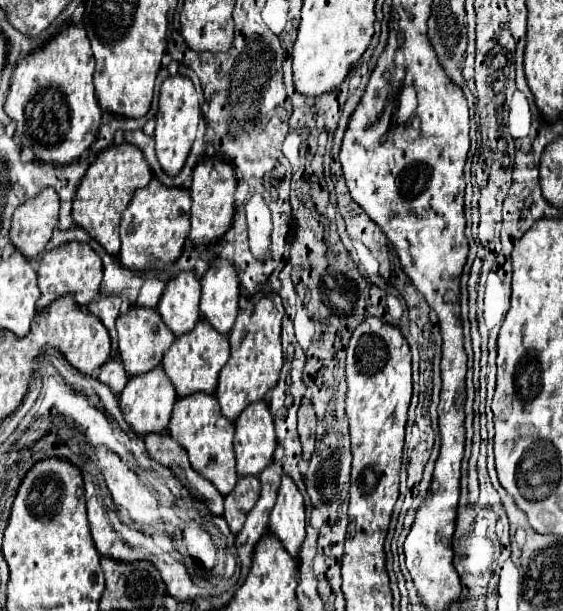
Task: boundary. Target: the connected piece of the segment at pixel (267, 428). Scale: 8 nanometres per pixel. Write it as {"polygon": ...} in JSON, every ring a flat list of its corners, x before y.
{"polygon":[[262,399,246,407,238,419,234,451,238,475,260,475,270,463,276,449,274,419,268,403]]}

